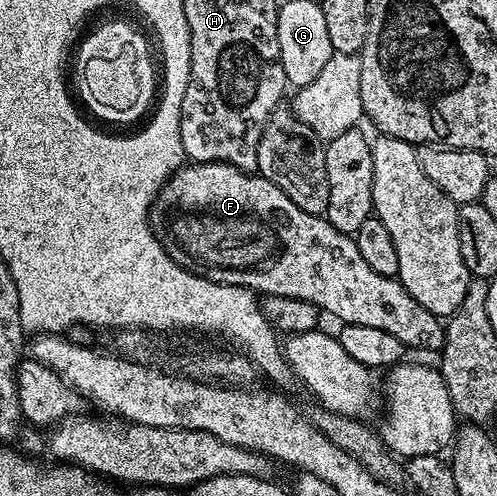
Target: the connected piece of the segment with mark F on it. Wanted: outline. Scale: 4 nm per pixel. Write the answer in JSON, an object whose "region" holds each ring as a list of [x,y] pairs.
{"region":[[[226,163],[183,165],[165,182],[149,207],[149,227],[157,234],[163,249],[179,266],[192,275],[223,285],[249,287],[261,295],[278,295],[284,299],[302,299],[313,303],[326,316],[334,315],[342,324],[371,325],[384,329],[403,341],[406,348],[422,347],[440,352],[445,345],[442,320],[423,309],[396,277],[383,277],[367,266],[352,235],[339,233],[335,225],[320,216],[307,213],[260,173],[240,171]]]}

